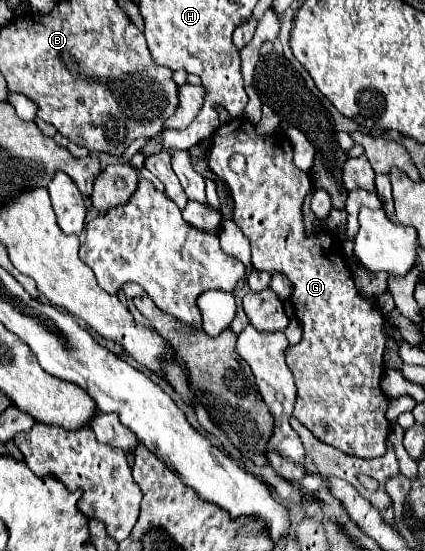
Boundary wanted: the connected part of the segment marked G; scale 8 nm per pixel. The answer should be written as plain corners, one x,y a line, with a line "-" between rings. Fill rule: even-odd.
233,119
227,125
221,125
213,137
213,147
207,159
211,171
229,185
233,203
235,203
235,225
243,231
243,235
251,241
251,265
257,271
267,273
283,273
291,285
291,303
295,307
295,315
303,325
303,339
285,349
285,359
289,369
295,375
297,383
297,401
293,415
321,441
349,453
355,457
381,457
387,449
387,437
391,431
391,423
387,419
389,399
385,397
379,381
383,375
383,353
387,345
387,337
383,333
385,315
379,309
375,299
363,297
355,283
347,261
341,257
343,249
339,239
329,231
319,231
315,235
307,235
303,225
303,201
311,191
311,177
295,167
293,149
289,139
283,133
261,137
255,133
255,125
249,119
-
233,153
243,153
247,159
245,175
235,175
227,161

